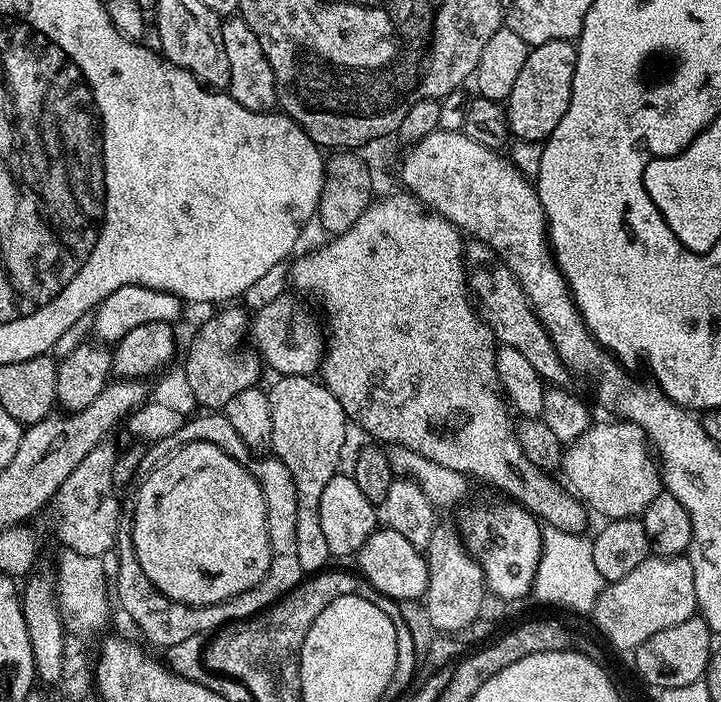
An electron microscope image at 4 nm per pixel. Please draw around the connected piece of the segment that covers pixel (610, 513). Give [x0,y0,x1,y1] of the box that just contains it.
[561,421,662,520]

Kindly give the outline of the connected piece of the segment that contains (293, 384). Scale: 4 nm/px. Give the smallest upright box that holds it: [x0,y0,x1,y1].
[270,376,350,574]

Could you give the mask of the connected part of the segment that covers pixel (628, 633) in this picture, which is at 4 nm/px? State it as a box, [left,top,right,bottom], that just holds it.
[591,555,697,653]

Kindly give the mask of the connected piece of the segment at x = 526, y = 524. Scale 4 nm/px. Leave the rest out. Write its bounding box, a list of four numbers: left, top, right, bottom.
[458,503,542,600]

